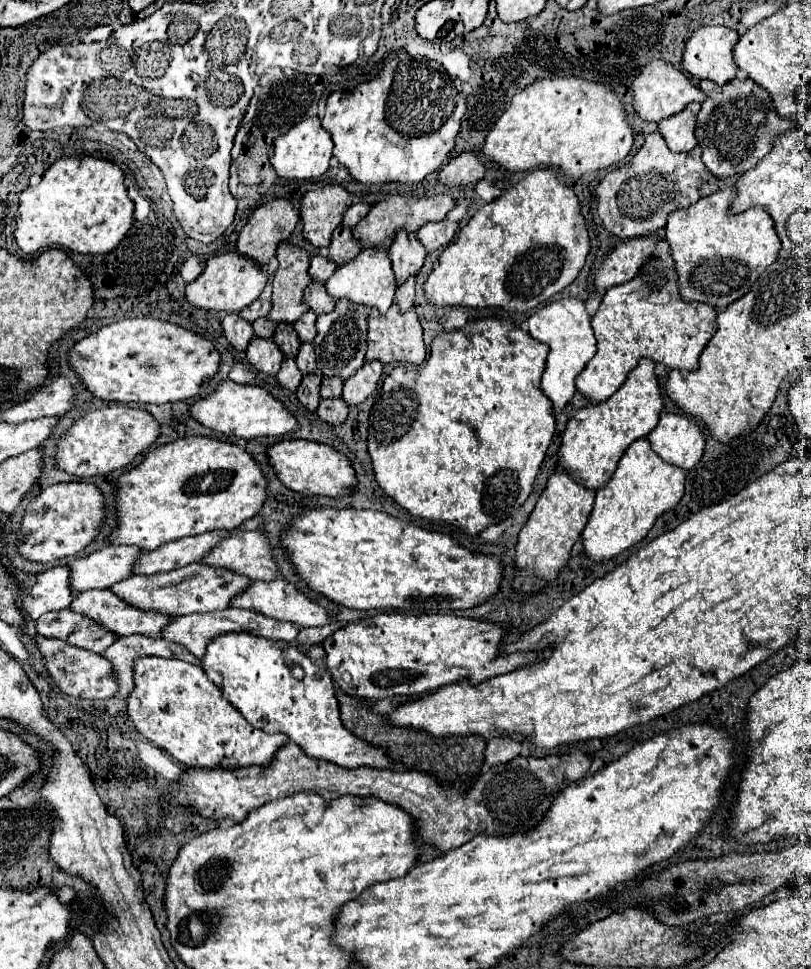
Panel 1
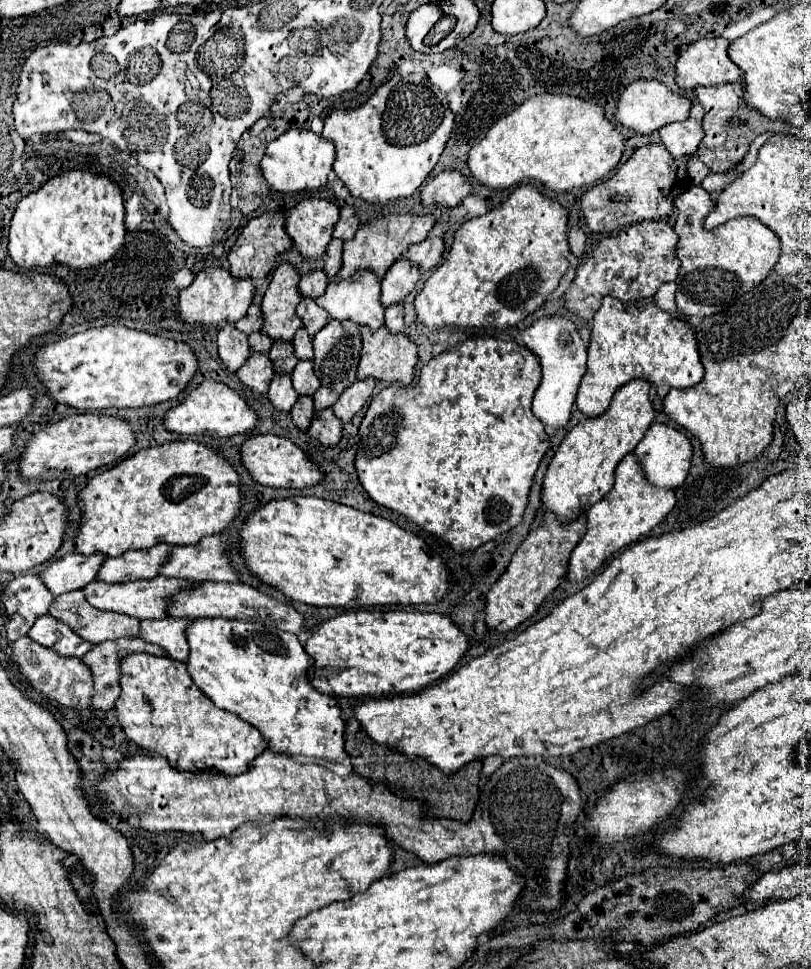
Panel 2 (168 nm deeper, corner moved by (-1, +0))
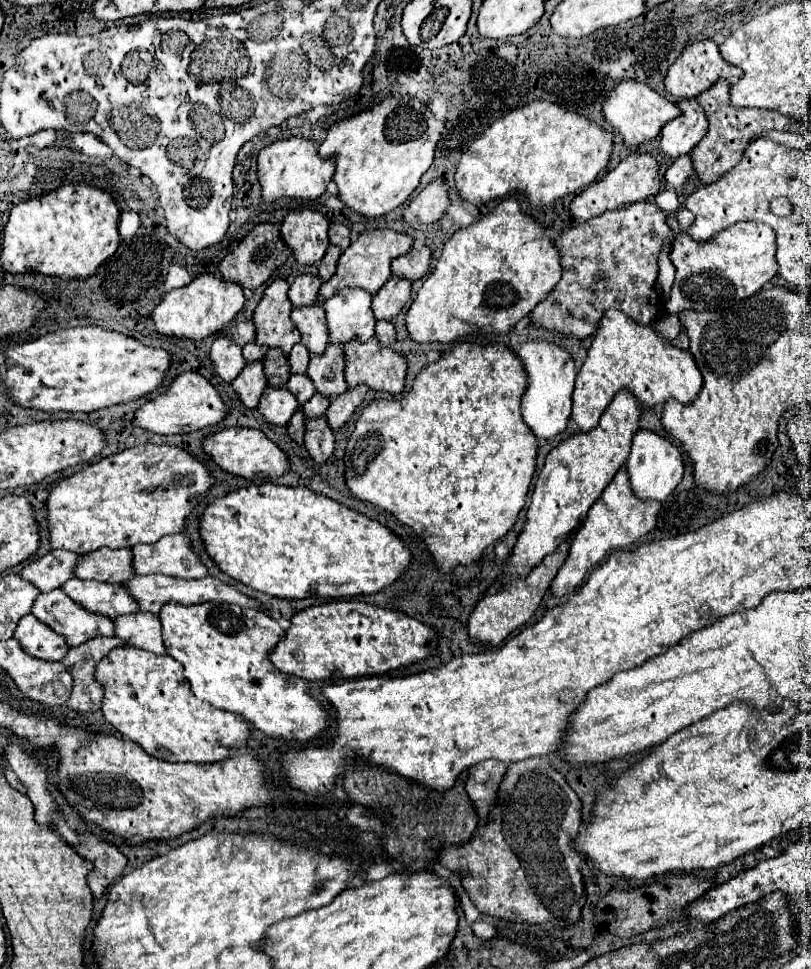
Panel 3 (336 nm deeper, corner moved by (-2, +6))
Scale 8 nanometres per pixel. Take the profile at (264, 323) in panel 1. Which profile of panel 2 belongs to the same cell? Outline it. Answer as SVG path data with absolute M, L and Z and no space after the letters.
M255 333L255 335L249 337L249 347L251 347L251 351L257 351L257 353L267 355L269 349L271 349L271 345L273 345L273 341L267 339L267 335L263 335L263 333Z

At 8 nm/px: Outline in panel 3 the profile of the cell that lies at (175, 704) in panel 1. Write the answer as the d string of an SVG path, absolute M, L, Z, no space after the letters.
M136 647L112 649L98 665L96 679L104 685L102 713L124 739L136 741L146 753L176 763L210 765L246 747L250 721L200 701L182 675L182 665L170 655L156 655Z

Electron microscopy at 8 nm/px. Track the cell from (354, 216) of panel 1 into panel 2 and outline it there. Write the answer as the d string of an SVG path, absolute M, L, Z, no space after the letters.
M351 217L351 219L347 219L347 221L339 221L339 223L335 225L335 229L333 229L333 237L341 239L341 241L349 241L349 239L353 239L357 227L359 227L357 217Z

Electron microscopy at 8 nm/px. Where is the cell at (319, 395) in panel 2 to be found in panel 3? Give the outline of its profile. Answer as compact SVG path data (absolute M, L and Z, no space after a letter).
M316 393L310 401L302 405L302 409L306 419L314 419L314 417L320 417L328 409L328 405L330 405L330 397L322 397L320 393Z

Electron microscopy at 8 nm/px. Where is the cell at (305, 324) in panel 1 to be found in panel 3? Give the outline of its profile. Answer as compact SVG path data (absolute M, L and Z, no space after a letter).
M296 343L296 345L292 347L290 357L288 357L292 373L304 373L304 371L308 369L308 359L310 359L308 355L310 355L310 353L308 353L308 349L304 349L302 343Z

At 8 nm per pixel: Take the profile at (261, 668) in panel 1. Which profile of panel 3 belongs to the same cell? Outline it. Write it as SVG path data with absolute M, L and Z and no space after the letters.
M168 603L160 611L160 621L168 655L172 655L176 661L184 665L184 677L190 681L192 693L198 699L204 699L214 707L244 715L266 737L294 741L294 743L308 743L328 733L330 715L326 713L324 705L316 701L316 697L310 693L308 683L294 675L282 673L270 661L270 651L278 641L286 637L286 631L278 625L276 619L268 617L262 611L242 609L238 605L228 605L228 603L206 603L190 607Z

